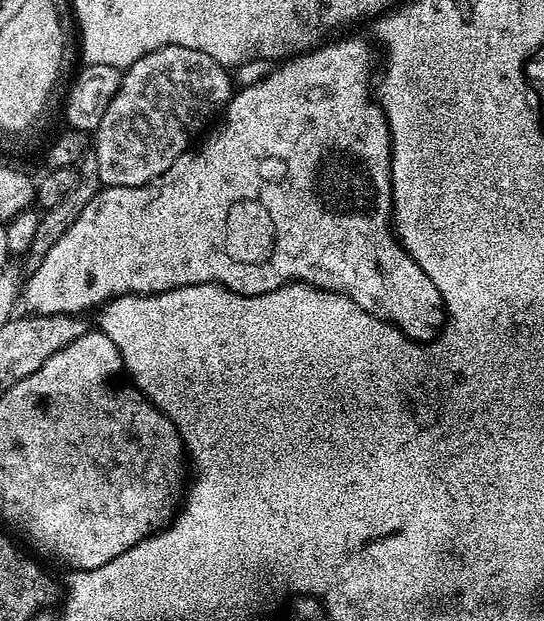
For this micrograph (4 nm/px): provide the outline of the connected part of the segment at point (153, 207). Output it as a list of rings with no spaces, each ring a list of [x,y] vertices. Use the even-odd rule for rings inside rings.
[[[337,39],[337,40],[335,40],[335,41],[334,41],[334,43],[329,43],[329,42],[330,42],[330,41],[325,41],[325,42],[322,42],[322,43],[321,43],[321,44],[320,44],[320,45],[317,45],[317,46],[314,46],[314,47],[313,47],[313,48],[312,48],[312,49],[310,49],[310,50],[307,50],[307,51],[302,51],[302,52],[301,52],[301,54],[300,54],[300,55],[295,55],[295,56],[292,56],[292,57],[290,57],[290,58],[288,58],[288,59],[286,59],[286,60],[284,60],[284,61],[281,61],[281,62],[278,62],[278,63],[277,63],[277,64],[276,64],[276,66],[274,66],[274,67],[277,67],[277,68],[275,68],[275,69],[274,69],[274,71],[273,71],[273,72],[271,72],[271,73],[270,73],[270,75],[266,75],[266,73],[265,73],[265,74],[262,74],[262,75],[261,75],[261,76],[260,76],[260,79],[258,79],[258,80],[257,80],[257,81],[255,81],[255,82],[254,82],[254,83],[247,83],[247,84],[244,84],[244,86],[242,86],[242,87],[241,87],[241,88],[240,88],[240,89],[237,89],[237,90],[234,90],[234,92],[233,92],[233,94],[232,94],[232,96],[231,96],[231,98],[230,98],[230,100],[229,100],[229,102],[228,102],[228,103],[226,103],[226,104],[225,104],[225,106],[224,106],[224,108],[223,108],[223,114],[222,114],[222,115],[221,115],[221,116],[220,116],[220,119],[221,119],[221,118],[222,118],[222,119],[221,119],[221,124],[219,124],[219,125],[218,125],[218,127],[217,127],[217,128],[215,128],[215,127],[216,127],[216,126],[214,126],[214,127],[213,127],[213,128],[212,128],[212,130],[210,130],[210,131],[209,131],[209,132],[208,132],[208,134],[206,134],[206,135],[205,135],[205,136],[204,136],[204,139],[205,139],[205,138],[206,138],[206,139],[205,139],[205,144],[203,144],[203,145],[202,145],[202,147],[200,147],[200,145],[197,145],[197,146],[194,146],[194,147],[193,147],[193,148],[192,148],[192,149],[190,149],[190,150],[188,150],[188,151],[184,151],[184,152],[183,152],[183,153],[182,153],[182,154],[181,154],[181,156],[179,156],[179,158],[177,158],[177,159],[176,159],[176,161],[174,161],[174,162],[173,162],[173,164],[171,164],[171,165],[170,165],[170,167],[169,167],[169,168],[167,168],[167,170],[165,170],[165,172],[164,172],[164,173],[162,173],[162,174],[161,174],[161,175],[160,175],[160,176],[159,176],[159,177],[155,177],[155,178],[154,178],[154,179],[153,179],[153,180],[152,180],[152,181],[150,181],[150,183],[144,183],[144,184],[143,184],[143,185],[139,185],[139,186],[138,186],[138,187],[106,187],[106,186],[102,186],[102,187],[101,187],[101,188],[100,188],[100,190],[101,190],[101,192],[99,192],[99,193],[98,193],[98,195],[97,195],[97,196],[95,196],[95,197],[94,197],[94,199],[93,199],[93,200],[91,200],[91,201],[90,201],[90,203],[89,203],[89,204],[87,204],[87,205],[86,205],[86,207],[85,207],[85,208],[83,208],[83,209],[82,209],[82,211],[81,211],[81,212],[79,212],[79,213],[78,213],[78,215],[77,215],[77,220],[75,220],[75,221],[74,221],[74,223],[73,223],[73,224],[71,224],[71,225],[70,225],[70,227],[69,227],[69,228],[67,228],[67,229],[66,229],[66,231],[65,231],[65,232],[63,232],[63,233],[62,233],[62,235],[61,235],[61,236],[59,236],[59,237],[58,237],[58,239],[57,239],[57,240],[55,240],[55,241],[54,241],[54,243],[53,243],[53,244],[51,244],[51,245],[50,245],[50,247],[49,247],[49,252],[47,252],[47,253],[46,253],[46,255],[45,255],[45,256],[43,256],[43,257],[42,257],[42,259],[41,259],[41,264],[39,264],[39,265],[38,265],[38,267],[37,267],[37,268],[35,268],[35,269],[34,269],[34,271],[33,271],[33,276],[31,276],[31,277],[30,277],[30,279],[29,279],[29,276],[28,276],[28,278],[26,278],[26,279],[25,279],[25,280],[24,280],[24,283],[23,283],[23,307],[26,307],[26,308],[25,308],[25,309],[24,309],[24,310],[25,310],[25,311],[26,311],[26,312],[29,312],[29,313],[32,313],[32,314],[35,314],[35,315],[76,315],[76,314],[78,314],[78,313],[85,313],[85,310],[87,310],[87,309],[88,309],[88,307],[91,307],[91,309],[97,309],[97,308],[99,308],[99,307],[101,307],[101,305],[102,305],[102,304],[105,304],[105,303],[107,303],[107,302],[109,302],[109,300],[110,300],[110,299],[112,299],[112,298],[114,298],[114,297],[116,297],[116,296],[119,296],[119,295],[154,295],[154,294],[155,294],[155,293],[163,293],[163,292],[164,292],[164,291],[170,291],[170,290],[171,290],[171,289],[175,289],[175,288],[176,288],[176,287],[186,287],[186,286],[187,286],[187,285],[199,285],[199,284],[200,284],[200,283],[219,283],[219,284],[221,284],[221,286],[223,286],[223,287],[226,287],[226,288],[227,288],[227,289],[231,289],[231,290],[232,290],[232,291],[234,291],[234,292],[235,292],[235,293],[239,293],[239,294],[240,294],[240,295],[262,295],[262,294],[263,294],[263,293],[271,293],[271,292],[272,292],[272,291],[274,291],[274,289],[276,289],[276,287],[281,287],[281,286],[282,286],[282,285],[284,285],[284,283],[306,283],[306,284],[307,284],[307,285],[311,285],[311,286],[312,286],[312,287],[318,287],[318,288],[319,288],[319,289],[323,289],[323,290],[324,290],[324,291],[334,291],[334,292],[335,292],[335,293],[339,293],[339,294],[340,294],[340,295],[346,295],[346,296],[347,296],[347,297],[348,297],[348,298],[349,298],[349,299],[350,299],[350,300],[351,300],[351,301],[355,301],[355,305],[359,305],[359,309],[363,309],[363,310],[364,310],[364,311],[366,311],[366,312],[367,312],[367,313],[371,313],[371,314],[372,314],[372,315],[373,315],[373,316],[375,316],[375,318],[377,318],[377,319],[382,319],[382,321],[384,321],[384,322],[385,322],[385,323],[389,323],[389,324],[390,324],[390,325],[391,325],[391,326],[393,326],[393,327],[398,327],[398,329],[400,329],[400,331],[402,331],[402,333],[404,333],[404,335],[405,335],[405,336],[407,336],[407,337],[408,337],[408,339],[412,339],[412,340],[413,340],[413,342],[415,342],[415,343],[419,343],[419,344],[422,344],[422,345],[429,345],[429,342],[431,342],[431,341],[432,341],[432,339],[433,339],[433,338],[435,338],[435,337],[436,337],[436,335],[437,335],[437,334],[439,334],[439,333],[440,333],[440,331],[441,331],[441,326],[442,326],[442,327],[443,327],[443,328],[444,328],[444,327],[445,327],[445,326],[446,326],[446,323],[447,323],[447,316],[446,316],[446,314],[445,314],[445,306],[444,306],[444,305],[443,305],[443,301],[442,301],[442,300],[441,300],[441,298],[440,298],[440,297],[439,297],[439,289],[435,289],[435,281],[431,281],[431,277],[427,277],[427,273],[423,273],[423,269],[422,269],[422,268],[421,268],[421,267],[420,267],[420,266],[419,266],[419,265],[418,265],[418,264],[417,264],[417,262],[415,262],[415,261],[414,261],[414,259],[413,259],[413,257],[412,257],[412,255],[410,255],[410,254],[409,254],[409,252],[408,252],[408,251],[406,251],[406,250],[405,250],[405,246],[404,246],[404,245],[403,245],[403,244],[401,244],[401,240],[400,240],[400,239],[398,239],[398,238],[397,238],[397,236],[396,236],[396,234],[395,234],[395,228],[394,228],[394,226],[393,226],[393,186],[392,186],[392,185],[391,185],[391,145],[392,145],[392,144],[393,144],[393,142],[391,142],[391,141],[390,141],[390,140],[389,140],[389,126],[388,126],[388,125],[387,125],[387,123],[386,123],[386,121],[385,121],[385,114],[384,114],[384,113],[383,113],[383,112],[381,112],[381,108],[380,108],[380,106],[378,106],[378,104],[377,104],[377,103],[376,103],[376,102],[375,102],[375,95],[374,95],[374,92],[373,92],[373,91],[372,91],[372,90],[371,90],[371,83],[370,83],[370,87],[369,87],[369,78],[371,78],[371,77],[372,77],[372,75],[373,75],[373,51],[372,51],[372,49],[371,49],[371,48],[369,48],[369,43],[368,43],[368,41],[367,41],[367,40],[365,40],[365,39]]]

